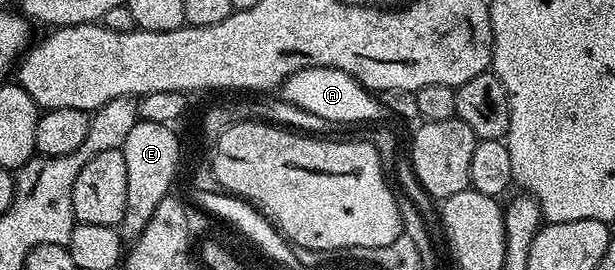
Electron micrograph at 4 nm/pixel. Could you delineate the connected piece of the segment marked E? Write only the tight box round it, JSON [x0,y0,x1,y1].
[117,120,181,241]

